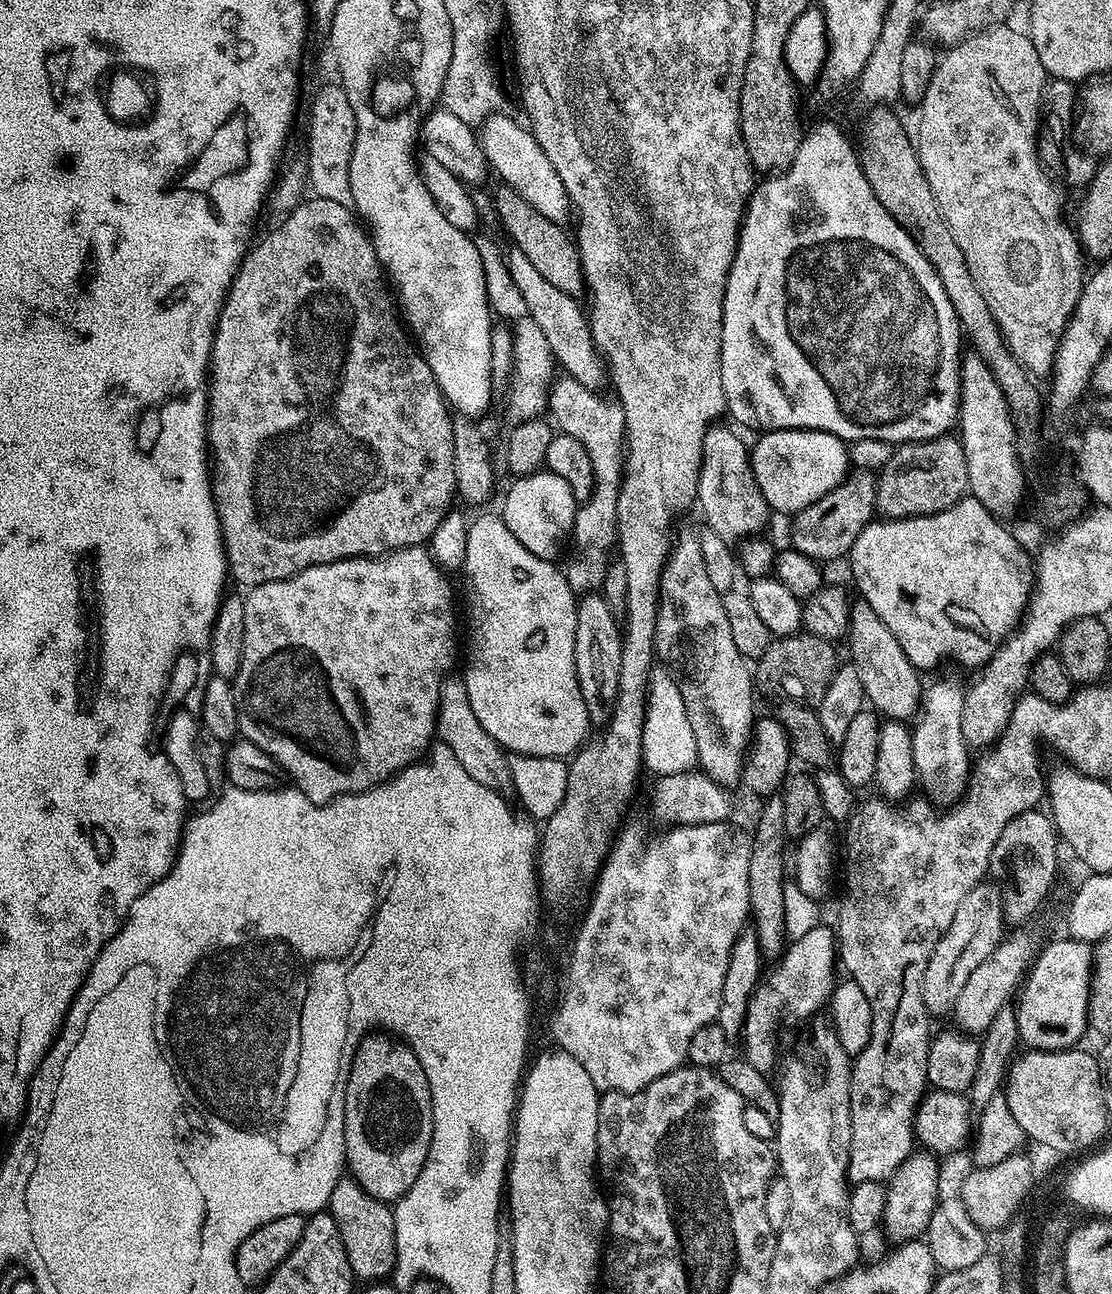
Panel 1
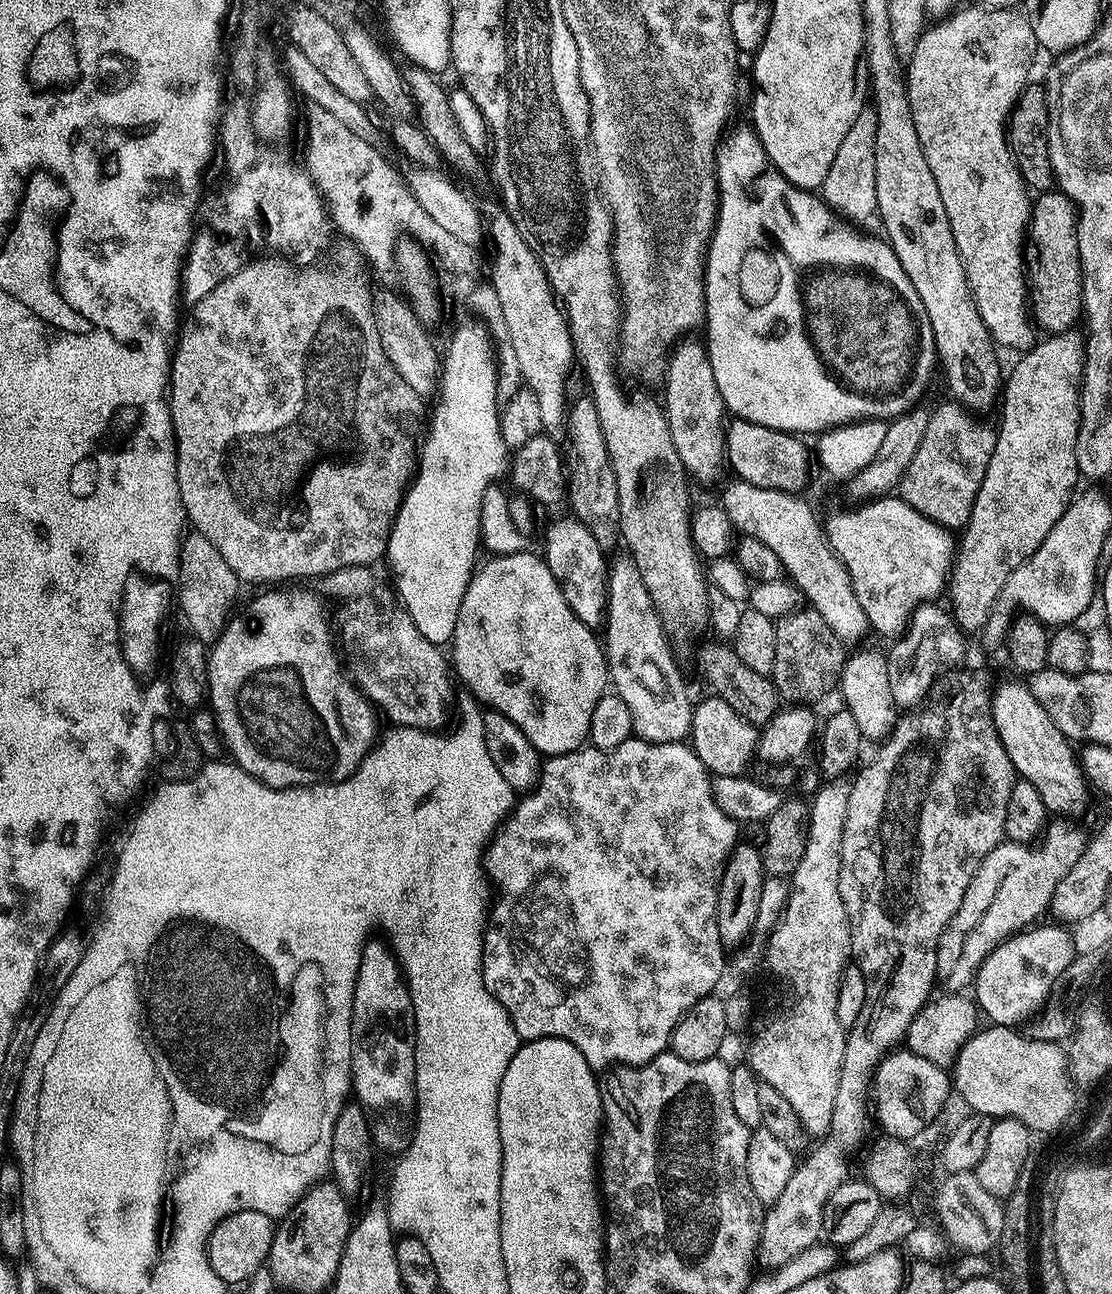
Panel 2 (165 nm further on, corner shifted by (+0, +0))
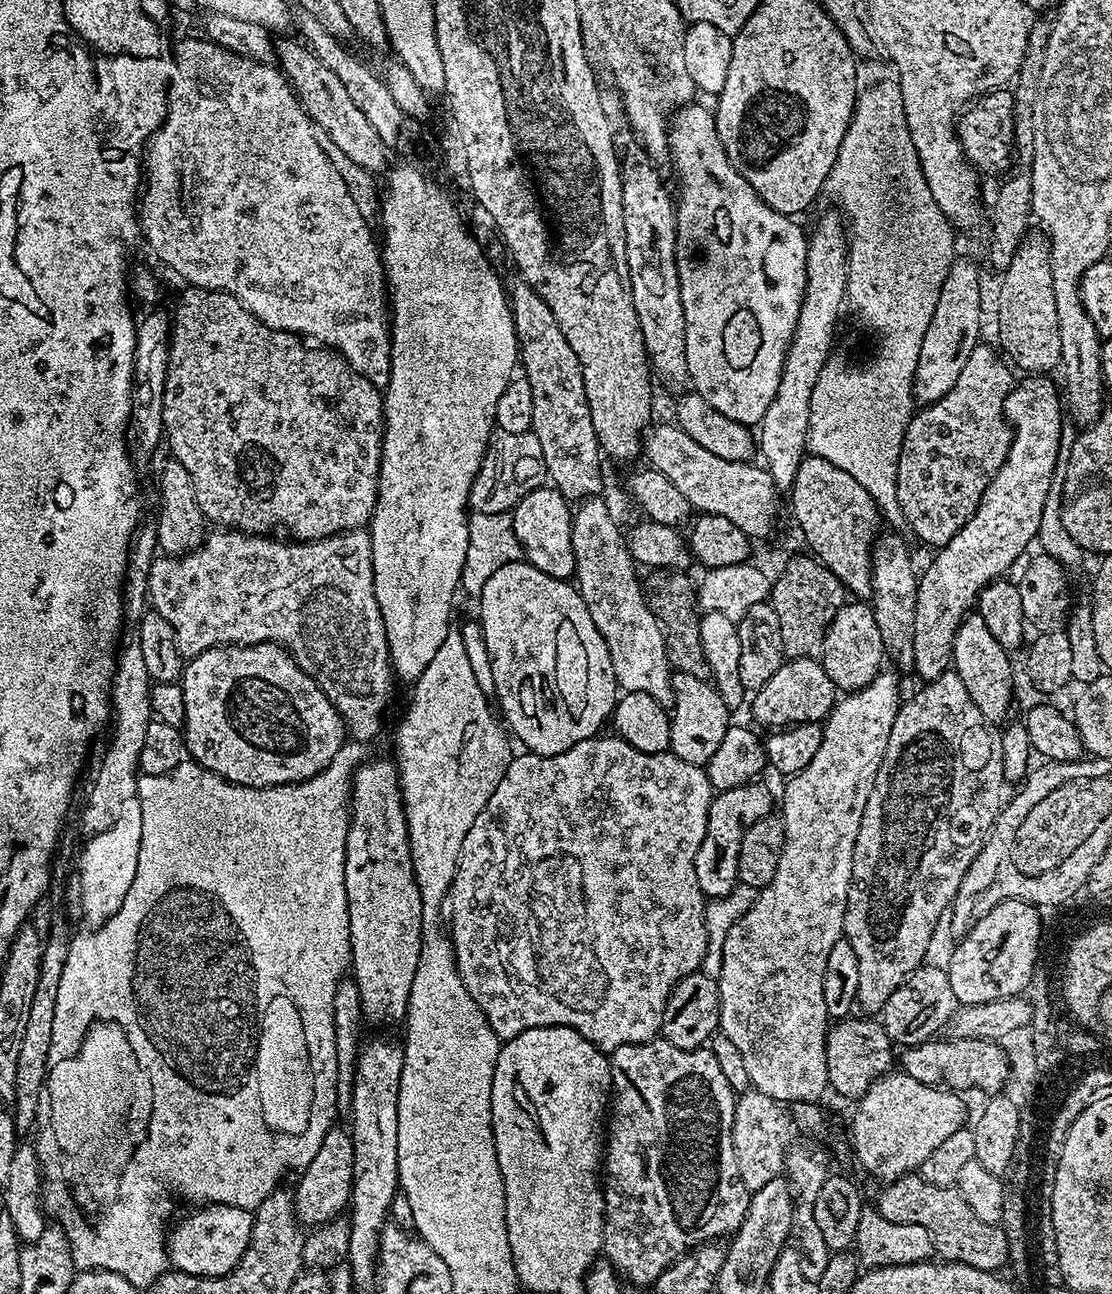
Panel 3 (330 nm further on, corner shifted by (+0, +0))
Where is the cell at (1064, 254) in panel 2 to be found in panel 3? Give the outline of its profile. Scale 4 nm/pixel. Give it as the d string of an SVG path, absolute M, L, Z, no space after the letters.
M1032 230L1025 235L1010 266L1003 269L1001 276L1004 277L1000 280L1000 301L996 304L996 324L1000 327L1001 345L999 344L999 347L1002 349L1003 355L1017 369L1020 367L1024 374L1048 374L1051 373L1051 368L1059 369L1061 367L1062 338L1058 334L1058 302L1054 302L1048 237L1044 235L1043 231Z

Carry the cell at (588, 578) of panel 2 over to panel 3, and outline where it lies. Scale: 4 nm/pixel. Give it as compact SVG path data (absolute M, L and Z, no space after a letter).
M541 486L526 494L512 509L512 529L523 559L556 580L573 579L576 563L572 549L572 517L569 501L554 486Z

